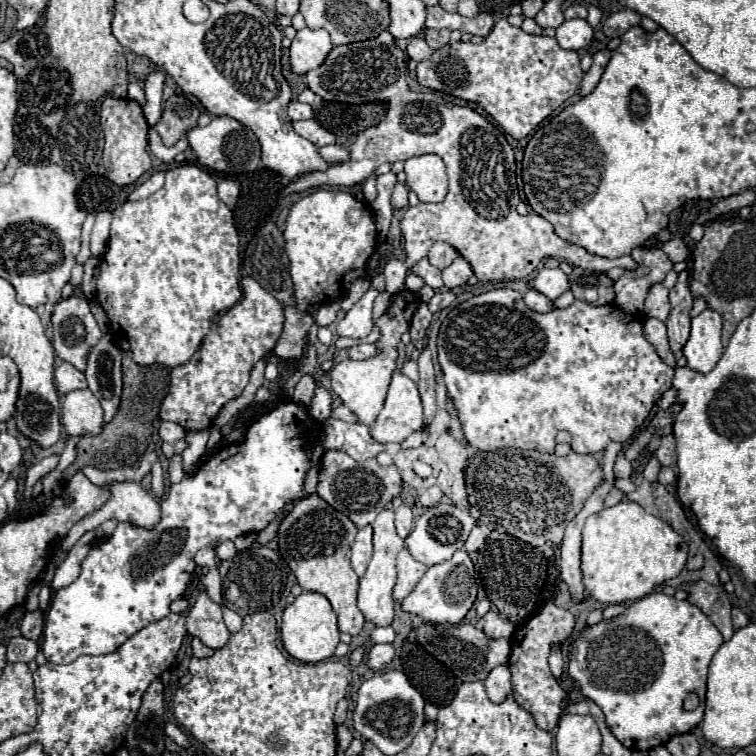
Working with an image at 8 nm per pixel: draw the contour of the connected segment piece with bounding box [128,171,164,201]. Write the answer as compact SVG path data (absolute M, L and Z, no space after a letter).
M160 171L160 173L154 173L154 175L152 175L148 181L144 181L142 185L138 185L138 187L128 195L128 199L130 199L130 201L146 199L146 197L150 197L152 193L156 193L162 185L164 185L164 173Z

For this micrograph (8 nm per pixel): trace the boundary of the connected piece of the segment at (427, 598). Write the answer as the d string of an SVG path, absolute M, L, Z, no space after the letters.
M464 549L456 551L452 559L440 563L440 565L432 565L424 577L418 581L418 585L414 587L414 591L402 601L402 611L416 615L432 625L458 625L466 613L470 611L470 607L476 601L476 579L474 579L474 565L468 557L468 553Z

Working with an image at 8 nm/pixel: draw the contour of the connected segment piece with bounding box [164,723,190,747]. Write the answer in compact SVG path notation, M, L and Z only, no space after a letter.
M166 723L166 727L164 727L164 733L172 739L172 741L176 741L178 745L182 745L182 747L188 747L190 743L188 743L188 739L186 739L186 735L174 725L174 723Z

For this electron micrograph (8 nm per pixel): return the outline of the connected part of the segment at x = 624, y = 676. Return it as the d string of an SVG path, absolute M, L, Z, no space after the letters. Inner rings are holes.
M654 591L654 593L648 593L646 597L642 597L642 599L634 601L634 603L630 603L624 613L620 613L620 615L608 619L608 621L600 621L600 623L596 623L596 625L586 627L586 629L580 633L580 637L572 643L570 659L568 659L568 677L570 677L574 683L578 683L580 693L582 693L586 699L594 701L594 703L604 711L604 715L606 715L606 725L610 727L610 731L614 733L614 737L616 737L624 747L628 747L628 749L632 749L632 751L650 751L650 749L654 749L654 747L658 747L658 745L666 745L670 737L682 735L682 733L692 733L692 731L698 727L698 723L700 723L702 717L704 717L704 693L706 693L708 667L710 667L710 661L712 661L714 653L720 649L722 643L724 643L724 639L722 639L722 635L718 633L718 629L714 627L714 623L712 623L696 605L690 605L688 601L678 601L676 597L668 597L668 595L664 595L662 591ZM690 691L696 691L698 697L700 697L700 707L696 707L694 711L686 711L684 705L682 705L684 699L686 699L686 695L688 695Z

